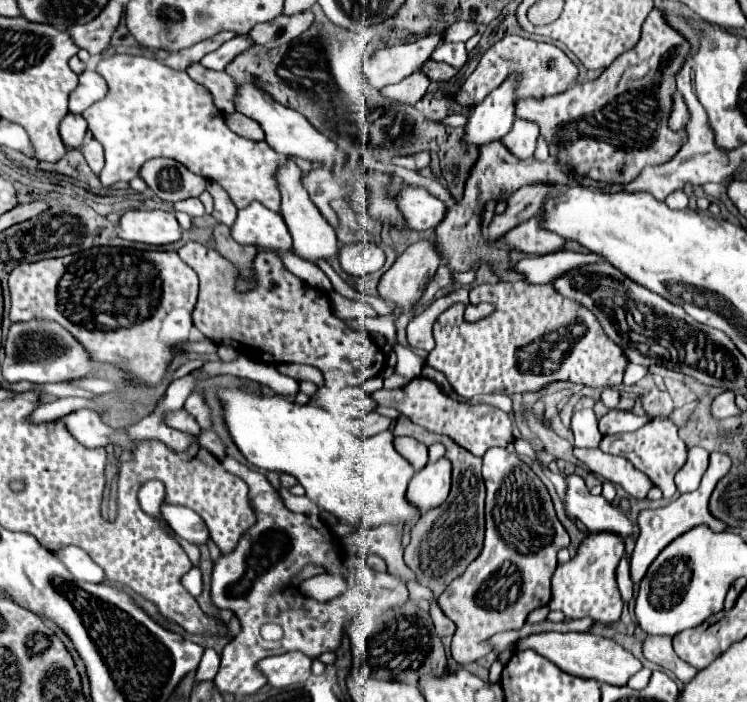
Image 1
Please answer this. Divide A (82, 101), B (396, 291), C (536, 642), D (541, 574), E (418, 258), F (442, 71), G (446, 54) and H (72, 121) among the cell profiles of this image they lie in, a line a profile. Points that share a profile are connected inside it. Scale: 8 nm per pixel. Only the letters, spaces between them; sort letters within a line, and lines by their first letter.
A
B E
C
D
F
G
H

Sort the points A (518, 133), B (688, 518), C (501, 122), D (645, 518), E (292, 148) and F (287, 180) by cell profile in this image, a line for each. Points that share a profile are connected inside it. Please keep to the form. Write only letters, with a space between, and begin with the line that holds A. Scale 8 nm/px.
A
B D
C
E
F

